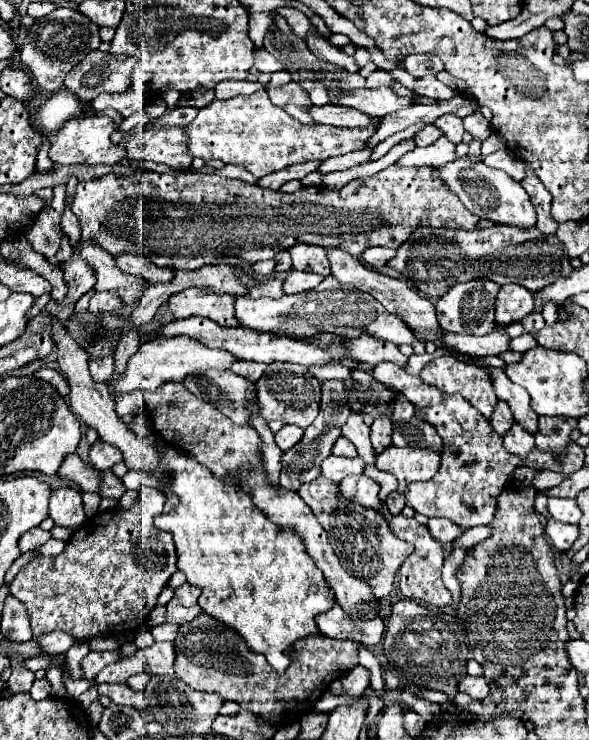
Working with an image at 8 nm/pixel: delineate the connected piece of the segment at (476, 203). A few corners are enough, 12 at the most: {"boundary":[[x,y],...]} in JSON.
{"boundary":[[469,157],[439,167],[479,219],[529,229],[531,197],[507,173]]}

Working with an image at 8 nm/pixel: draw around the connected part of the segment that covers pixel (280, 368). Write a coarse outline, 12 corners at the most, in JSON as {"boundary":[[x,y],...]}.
{"boundary":[[291,363],[267,365],[259,413],[307,429],[321,381]]}

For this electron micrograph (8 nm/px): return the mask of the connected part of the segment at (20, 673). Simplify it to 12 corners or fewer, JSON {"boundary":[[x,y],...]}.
{"boundary":[[9,655],[14,674],[7,681],[13,694],[27,693],[35,681],[25,659]]}

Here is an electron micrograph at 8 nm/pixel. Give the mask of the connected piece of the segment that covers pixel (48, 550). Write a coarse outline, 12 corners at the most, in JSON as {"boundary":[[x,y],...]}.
{"boundary":[[49,539],[39,547],[39,555],[59,555],[65,549],[63,541]]}

